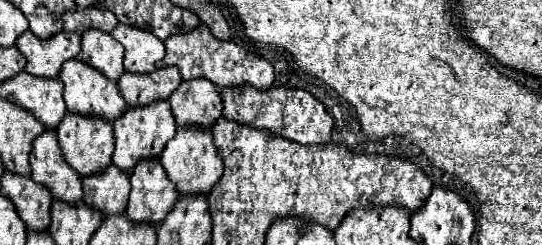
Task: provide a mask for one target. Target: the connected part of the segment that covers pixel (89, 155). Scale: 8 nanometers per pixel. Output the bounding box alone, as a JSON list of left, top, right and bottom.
[58,114,114,178]

